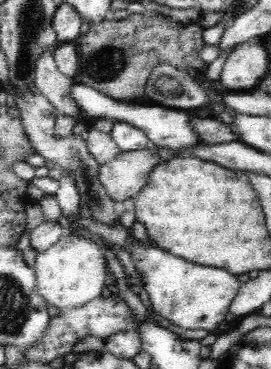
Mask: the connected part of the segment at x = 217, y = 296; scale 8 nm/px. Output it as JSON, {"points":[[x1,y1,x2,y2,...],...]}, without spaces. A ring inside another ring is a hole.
{"points":[[79,217,78,223,107,243,118,246,118,249,125,248,130,251,136,273,142,277,143,290,150,299,150,307,160,314,160,317,182,329,204,329,215,335,220,333,219,325,229,320,232,300,236,298,241,287,236,275,218,267,204,267,184,261,168,254,168,251,160,250,152,241,144,244,121,222,116,222,115,226,105,226,94,219]]}

